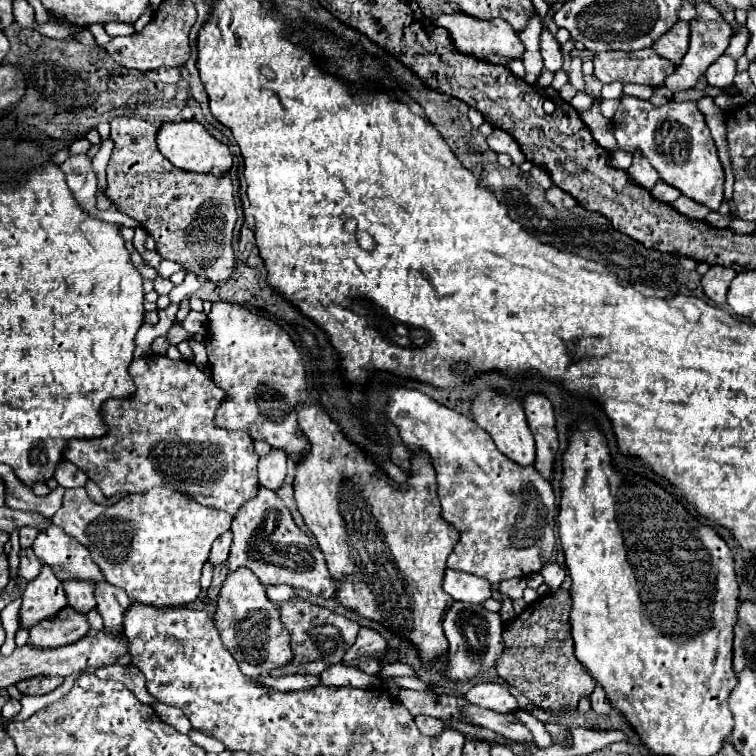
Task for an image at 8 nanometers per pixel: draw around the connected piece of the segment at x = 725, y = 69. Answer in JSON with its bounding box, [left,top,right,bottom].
[706,55,736,89]

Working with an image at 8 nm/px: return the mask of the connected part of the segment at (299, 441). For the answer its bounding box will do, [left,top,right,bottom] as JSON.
[206,301,310,463]

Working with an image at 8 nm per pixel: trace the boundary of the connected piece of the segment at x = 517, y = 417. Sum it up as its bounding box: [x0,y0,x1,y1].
[472,389,536,465]

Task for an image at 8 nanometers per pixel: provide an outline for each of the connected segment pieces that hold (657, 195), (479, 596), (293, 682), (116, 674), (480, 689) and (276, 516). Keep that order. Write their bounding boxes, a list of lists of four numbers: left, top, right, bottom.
[[650,181,682,203],[444,571,492,605],[262,675,320,692],[96,665,144,693],[466,683,518,713],[226,489,336,599]]

